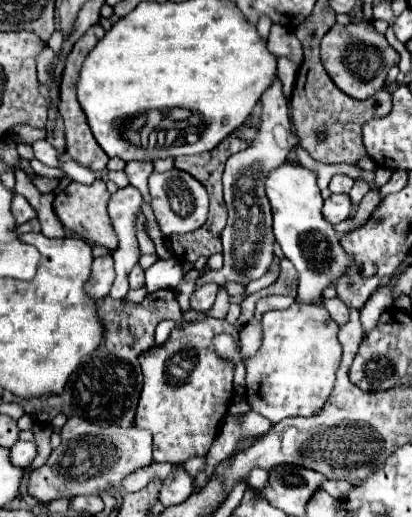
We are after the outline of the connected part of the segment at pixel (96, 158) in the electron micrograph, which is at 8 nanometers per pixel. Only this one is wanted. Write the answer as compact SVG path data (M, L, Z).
M94 25L88 29L88 33L76 41L74 49L70 51L68 59L66 59L66 69L62 73L62 81L60 81L60 115L64 119L64 125L66 125L66 141L68 141L68 147L66 147L66 153L70 153L70 157L74 161L78 161L80 165L92 169L92 171L100 171L104 169L104 165L108 163L108 155L100 149L100 145L96 145L96 139L92 137L92 131L88 129L88 121L84 117L84 111L80 109L80 103L76 101L76 81L80 77L80 65L84 63L84 57L90 49L94 49L94 45L104 37L104 29L100 25Z

